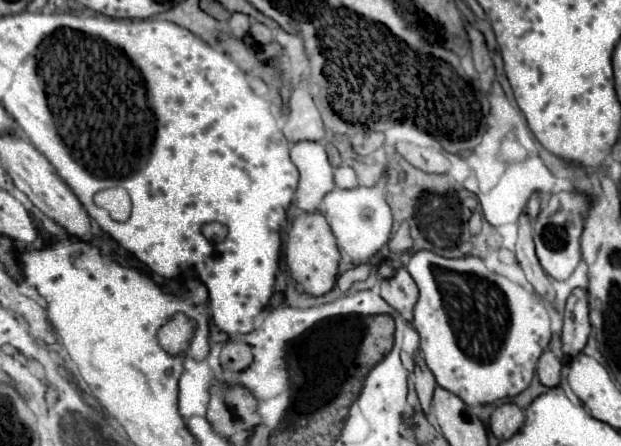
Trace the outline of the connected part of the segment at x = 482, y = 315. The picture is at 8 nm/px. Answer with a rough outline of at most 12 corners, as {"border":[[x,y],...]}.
{"border":[[413,252],[413,326],[465,404],[523,392],[543,302],[483,260]]}

